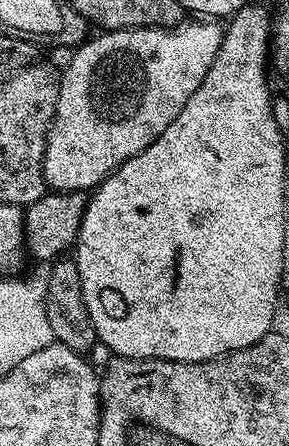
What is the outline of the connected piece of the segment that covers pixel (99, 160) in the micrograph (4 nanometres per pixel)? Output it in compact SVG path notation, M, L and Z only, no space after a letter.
M189 18L167 28L114 28L94 35L72 53L69 65L61 72L59 102L45 143L43 174L46 185L58 192L84 192L102 184L127 158L135 158L187 106L187 98L199 90L215 54L219 54L220 23L209 18Z

